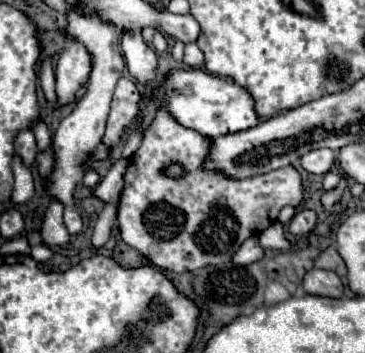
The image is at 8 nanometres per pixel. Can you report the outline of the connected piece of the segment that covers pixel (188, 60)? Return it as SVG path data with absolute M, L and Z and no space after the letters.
M188 43L184 49L184 63L192 68L202 68L204 66L204 54L196 43Z

